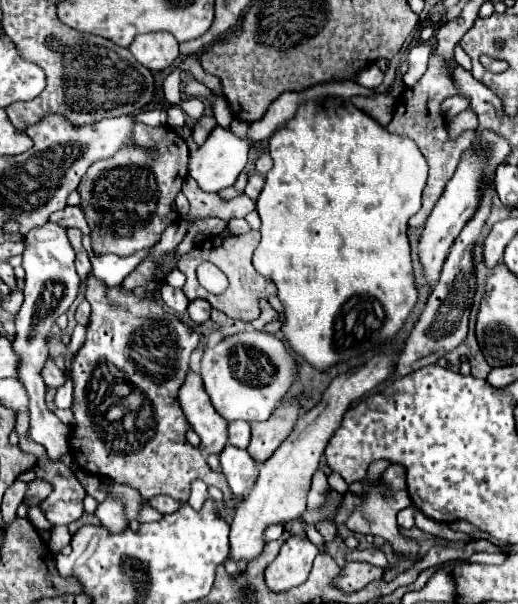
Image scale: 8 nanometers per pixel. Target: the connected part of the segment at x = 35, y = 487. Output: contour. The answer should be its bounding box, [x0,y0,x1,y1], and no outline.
[25,478,50,507]

